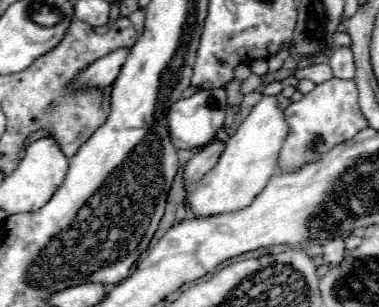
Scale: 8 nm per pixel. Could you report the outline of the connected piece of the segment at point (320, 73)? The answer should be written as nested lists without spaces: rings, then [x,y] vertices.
[[[311,64],[311,66],[303,68],[303,70],[295,70],[293,76],[295,76],[297,80],[307,78],[307,80],[311,80],[311,82],[315,82],[315,84],[321,84],[321,82],[331,80],[331,78],[333,78],[333,72],[331,72],[331,66],[329,66],[329,64]]]

